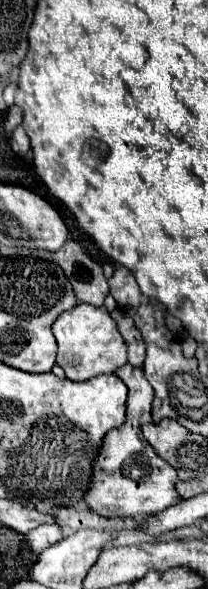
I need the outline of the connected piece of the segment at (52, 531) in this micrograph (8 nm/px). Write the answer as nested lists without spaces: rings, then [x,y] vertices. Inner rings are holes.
[[[44,523],[44,525],[36,527],[34,531],[30,531],[26,535],[26,539],[34,553],[42,553],[46,547],[50,547],[62,539],[62,527],[58,523]]]

